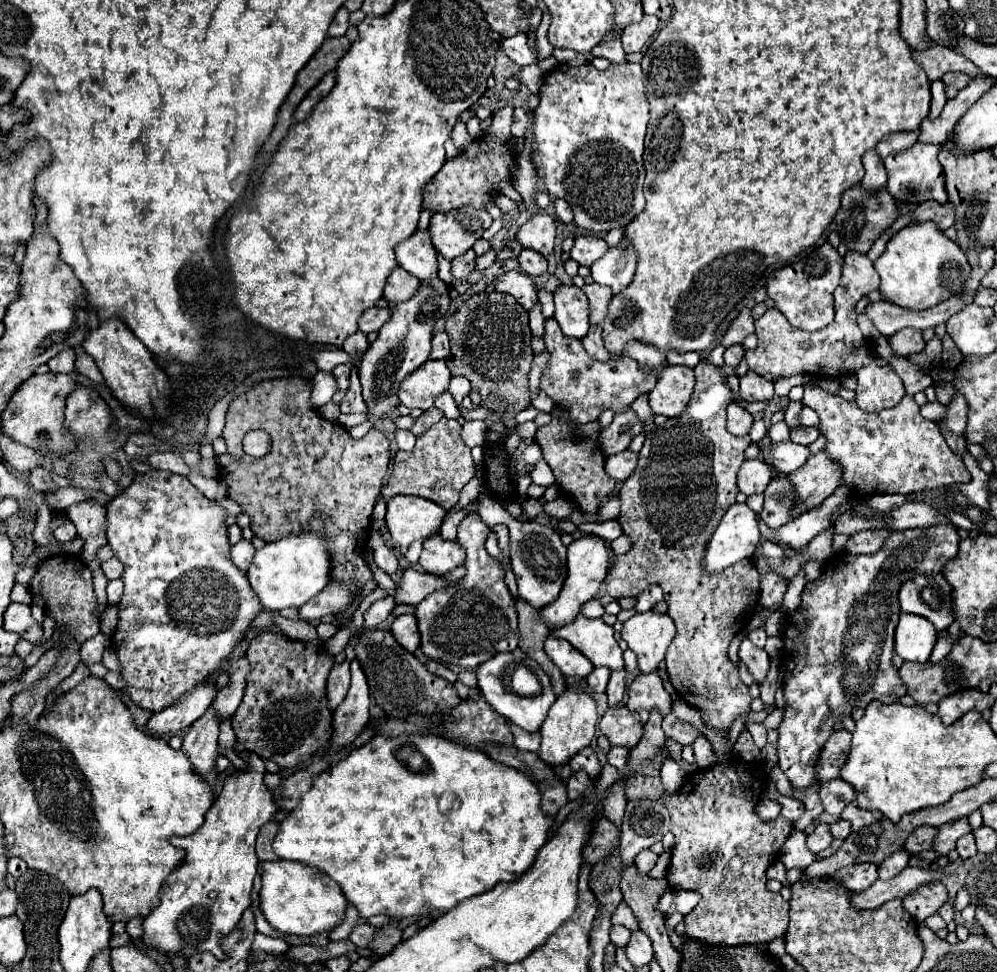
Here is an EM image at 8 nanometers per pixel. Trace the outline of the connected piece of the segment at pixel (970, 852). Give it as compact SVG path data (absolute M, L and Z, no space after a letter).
M970 832L970 834L964 834L964 836L956 842L956 852L958 852L958 856L960 856L962 860L972 858L972 856L978 854L976 842L974 842L974 834L972 834L972 832Z

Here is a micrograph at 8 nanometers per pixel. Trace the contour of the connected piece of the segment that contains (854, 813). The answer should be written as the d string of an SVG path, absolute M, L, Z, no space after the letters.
M850 802L850 806L844 808L844 812L842 812L840 818L842 818L842 820L848 820L848 822L852 824L852 832L856 832L856 830L860 830L860 828L864 828L864 826L870 826L870 824L878 822L878 820L882 818L882 814L876 812L876 810L874 810L874 812L862 810L862 808L856 806L856 802Z

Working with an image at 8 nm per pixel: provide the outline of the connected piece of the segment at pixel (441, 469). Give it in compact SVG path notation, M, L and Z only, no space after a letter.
M442 418L430 430L422 432L416 438L416 446L410 452L397 452L394 456L394 468L392 474L382 488L382 498L388 500L398 494L410 494L420 496L426 500L436 502L444 510L450 510L458 502L460 490L474 478L476 466L470 456L470 448L460 438L462 426L458 420Z

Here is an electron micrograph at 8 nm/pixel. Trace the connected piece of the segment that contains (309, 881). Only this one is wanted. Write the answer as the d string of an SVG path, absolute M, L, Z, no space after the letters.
M292 860L262 862L260 910L268 924L284 934L310 936L314 932L332 930L344 918L346 904L340 886L326 872Z

